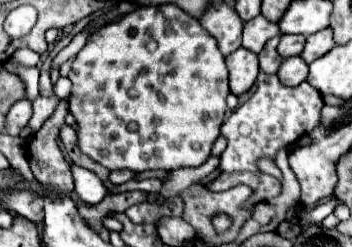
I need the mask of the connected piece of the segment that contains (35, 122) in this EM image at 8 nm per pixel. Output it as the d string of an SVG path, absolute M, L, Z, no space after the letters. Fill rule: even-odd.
M38 96L38 98L32 102L32 110L34 110L32 120L30 120L32 132L36 132L36 130L44 124L44 120L52 116L52 112L54 112L56 106L58 106L58 100L50 100L50 98L42 98L42 96ZM48 104L50 104L50 108L48 108Z

